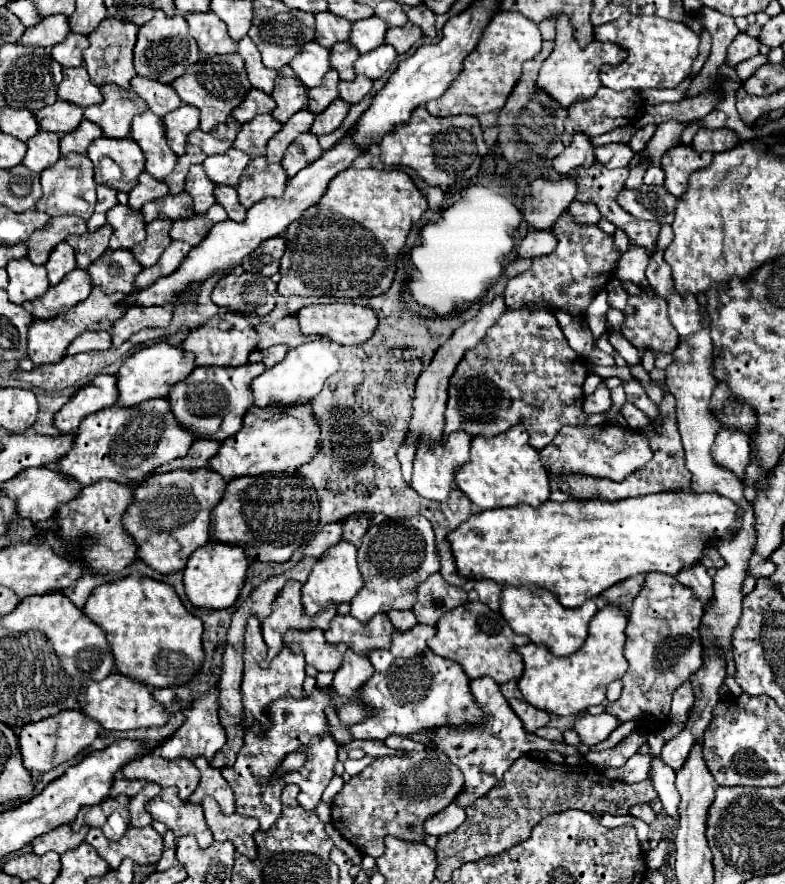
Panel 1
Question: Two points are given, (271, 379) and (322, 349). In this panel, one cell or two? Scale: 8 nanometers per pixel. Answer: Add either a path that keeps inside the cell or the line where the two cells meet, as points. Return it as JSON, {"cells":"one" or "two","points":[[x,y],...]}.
{"cells":"one","points":[[296,369]]}

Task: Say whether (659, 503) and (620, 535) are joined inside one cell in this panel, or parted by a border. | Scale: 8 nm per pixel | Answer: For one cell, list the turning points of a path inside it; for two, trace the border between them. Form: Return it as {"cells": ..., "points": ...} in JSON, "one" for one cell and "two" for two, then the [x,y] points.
{"cells":"one","points":[[635,513]]}

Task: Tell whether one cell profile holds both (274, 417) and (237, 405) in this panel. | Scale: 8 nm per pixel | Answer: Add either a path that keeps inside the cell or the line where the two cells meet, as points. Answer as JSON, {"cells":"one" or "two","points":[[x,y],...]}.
{"cells":"two","points":[[221,443],[230,438],[230,436],[236,435],[242,429],[244,416],[253,407]]}

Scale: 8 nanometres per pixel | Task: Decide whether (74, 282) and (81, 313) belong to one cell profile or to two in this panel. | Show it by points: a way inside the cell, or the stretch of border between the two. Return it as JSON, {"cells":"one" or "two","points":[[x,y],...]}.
{"cells":"two","points":[[35,319],[51,320],[52,318],[63,316],[76,304],[83,302],[90,295],[93,287]]}

